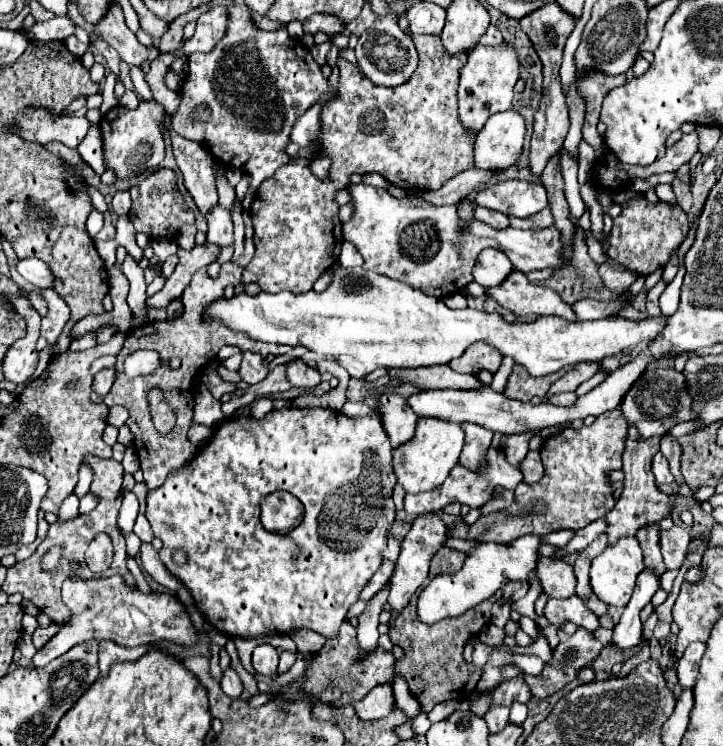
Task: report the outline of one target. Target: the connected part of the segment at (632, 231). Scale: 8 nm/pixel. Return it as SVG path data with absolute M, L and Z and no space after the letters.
M645 195L621 203L621 209L621 215L613 219L613 229L605 239L609 243L609 257L621 265L627 265L639 275L649 275L655 269L665 267L673 251L689 233L687 213L679 205L671 205L665 201L651 203Z

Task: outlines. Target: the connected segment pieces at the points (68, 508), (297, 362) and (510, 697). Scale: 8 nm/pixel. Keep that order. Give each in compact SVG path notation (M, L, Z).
M75 493L69 495L69 497L63 501L63 505L61 505L61 509L59 509L57 515L59 515L59 521L77 517L77 515L79 515L79 497L77 497Z
M291 359L285 363L285 375L287 381L291 383L291 387L301 387L301 389L309 389L321 383L321 375L317 369L305 365L303 359Z
M513 677L509 681L503 681L499 687L491 693L491 705L511 705L515 701L527 703L531 699L529 687L523 683L521 677Z

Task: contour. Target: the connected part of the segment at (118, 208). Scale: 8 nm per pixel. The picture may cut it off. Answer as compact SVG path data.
M127 191L115 193L111 205L113 205L113 211L115 211L117 215L125 215L125 213L129 211L129 207L131 207L131 197L129 197L129 193L127 193Z

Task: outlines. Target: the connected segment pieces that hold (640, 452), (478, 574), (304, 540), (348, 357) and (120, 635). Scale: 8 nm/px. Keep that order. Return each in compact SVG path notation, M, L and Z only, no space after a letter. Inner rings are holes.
M629 427L629 437L627 437L627 447L623 453L623 473L625 473L625 485L619 501L615 507L605 515L609 529L607 529L607 539L609 545L613 545L621 537L635 535L639 527L645 527L647 523L659 523L667 515L675 513L675 501L677 495L667 495L659 491L659 487L653 483L653 473L651 473L651 457L659 451L659 441L661 437L651 437L651 439L639 439L635 435L635 427Z
M523 535L515 543L481 543L467 553L467 561L461 571L449 575L437 575L431 583L419 593L417 613L423 623L437 623L447 617L463 615L467 609L489 599L493 593L503 587L507 581L525 581L529 583L531 575L537 573L537 549L541 547L541 535Z
M283 407L279 411L269 411L263 419L255 419L251 415L239 415L239 417L235 415L231 419L221 421L219 425L215 425L211 439L197 449L193 459L189 459L177 471L171 471L167 481L159 489L147 491L145 515L151 523L155 537L159 537L163 541L163 549L159 551L161 561L191 591L191 595L195 599L195 607L205 617L205 621L211 623L217 631L221 631L229 637L275 637L275 635L289 635L289 633L305 627L305 629L313 629L313 631L325 635L327 639L331 639L339 633L339 625L345 621L351 605L357 603L359 593L369 583L369 579L375 575L379 565L383 563L387 535L395 521L395 505L391 499L395 483L397 483L397 477L393 471L393 447L391 447L387 431L383 427L381 413L377 409L371 409L371 413L365 417L347 417L341 411L323 409L323 407L307 407L307 409ZM279 489L295 495L305 507L303 521L297 527L293 527L289 533L271 533L263 527L263 523L259 519L261 499ZM177 549L187 553L187 561L183 565L177 565L173 561L173 551L177 551Z
M337 267L337 277L323 293L307 291L295 295L291 291L247 295L239 293L231 299L221 297L203 311L207 323L219 321L231 331L239 331L255 341L307 347L321 359L335 359L351 377L363 379L379 367L427 367L451 363L461 357L469 345L483 341L495 347L503 357L513 357L533 377L555 373L567 365L601 363L605 357L621 355L633 345L651 345L667 327L667 315L631 321L611 315L597 321L567 321L557 315L537 317L531 323L507 323L499 313L475 309L449 309L443 299L435 299L393 281L383 275L363 273L363 269Z
M121 575L91 581L67 579L63 583L63 603L71 611L71 617L59 627L57 635L53 635L51 641L35 653L33 667L45 667L49 661L63 655L77 643L87 641L113 641L123 647L139 647L171 639L189 647L197 639L197 631L175 595L159 591L141 593L137 587L127 585L127 581Z

